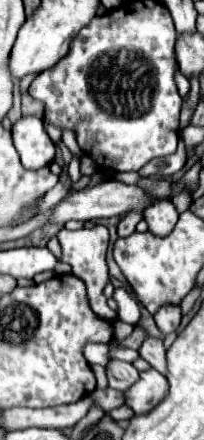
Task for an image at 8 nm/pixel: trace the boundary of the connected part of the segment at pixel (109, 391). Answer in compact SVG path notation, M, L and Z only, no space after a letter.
M106 388L106 390L94 390L90 394L94 398L96 404L100 404L104 408L104 412L110 412L114 408L120 408L126 404L124 400L124 392L120 390L114 390L114 388Z

